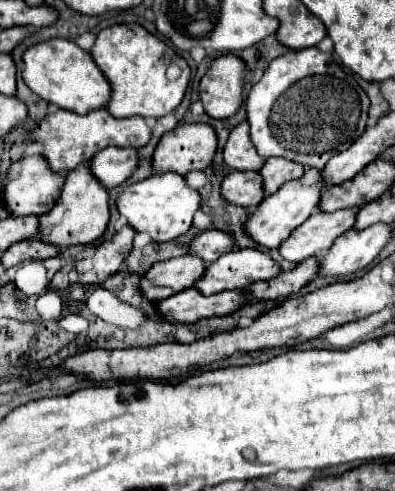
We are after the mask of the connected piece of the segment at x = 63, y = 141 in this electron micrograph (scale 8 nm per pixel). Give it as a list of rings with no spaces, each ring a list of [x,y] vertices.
[[[59,109],[49,113],[35,129],[31,129],[31,137],[45,145],[45,159],[49,161],[51,169],[55,171],[71,171],[83,163],[89,163],[95,153],[105,149],[107,145],[115,147],[143,147],[151,139],[151,127],[145,123],[143,117],[127,117],[115,119],[107,109],[95,109],[87,115],[77,115],[73,111]]]

